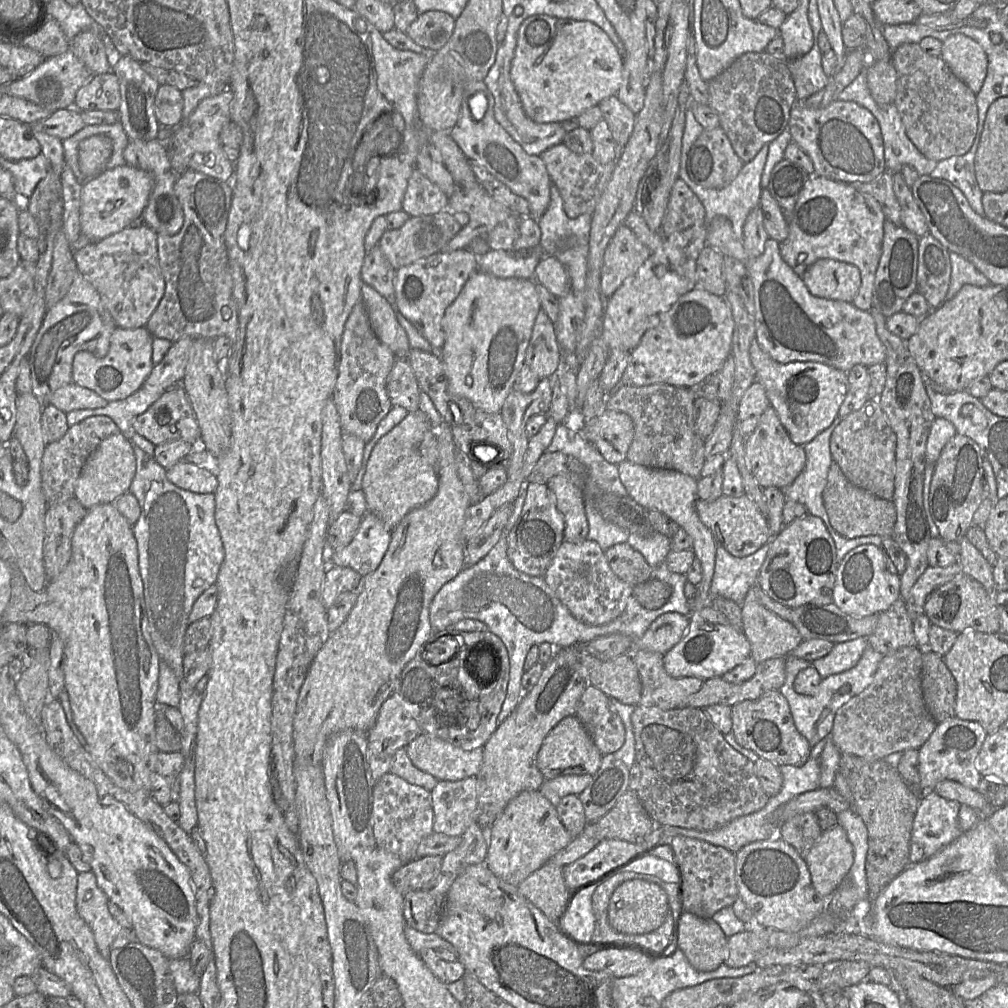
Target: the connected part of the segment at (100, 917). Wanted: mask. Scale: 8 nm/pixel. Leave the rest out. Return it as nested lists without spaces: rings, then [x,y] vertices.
[[[79,873],[77,879],[76,908],[91,928],[98,949],[108,958],[113,940],[125,932],[137,942],[131,929],[125,929],[113,918],[108,909],[109,899],[99,888],[95,874]]]

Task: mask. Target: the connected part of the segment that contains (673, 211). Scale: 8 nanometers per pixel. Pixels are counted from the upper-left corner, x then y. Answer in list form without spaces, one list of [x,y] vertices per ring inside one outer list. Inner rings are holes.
[[[678,178],[670,194],[661,231],[669,236],[701,225],[706,225],[705,207],[686,182]]]

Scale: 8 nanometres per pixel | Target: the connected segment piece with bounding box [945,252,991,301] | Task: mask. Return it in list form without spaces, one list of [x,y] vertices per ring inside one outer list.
[[[950,252],[950,261],[952,265],[951,280],[947,291],[945,301],[949,301],[966,284],[978,287],[991,285],[990,281],[977,268],[964,257],[955,252]]]

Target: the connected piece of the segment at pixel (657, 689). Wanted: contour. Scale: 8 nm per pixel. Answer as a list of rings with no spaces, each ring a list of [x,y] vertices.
[[[635,650],[631,658],[638,670],[642,691],[638,706],[663,710],[682,707],[704,683],[697,677],[675,678],[664,668],[664,655],[649,650]]]

